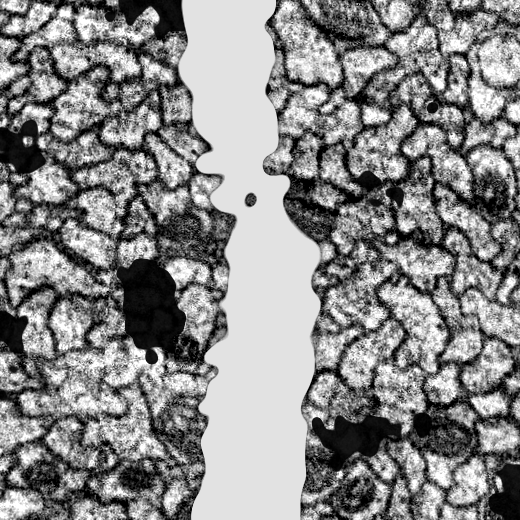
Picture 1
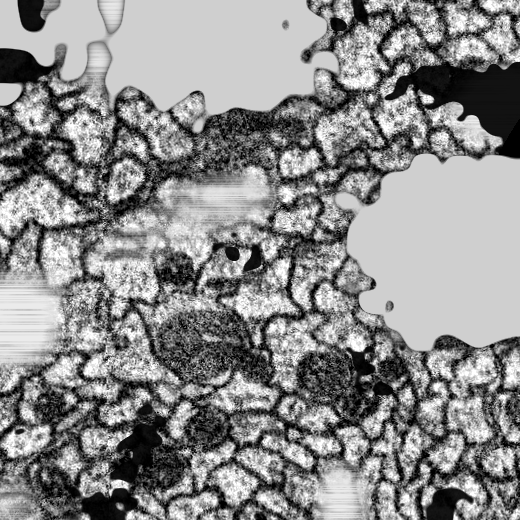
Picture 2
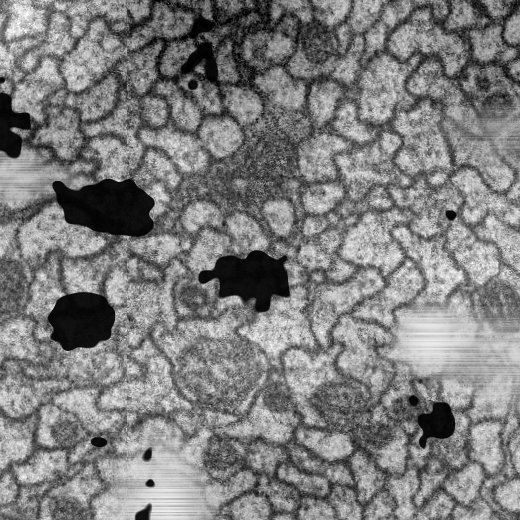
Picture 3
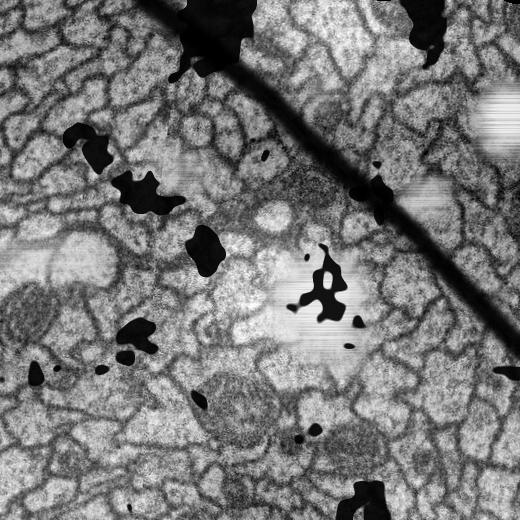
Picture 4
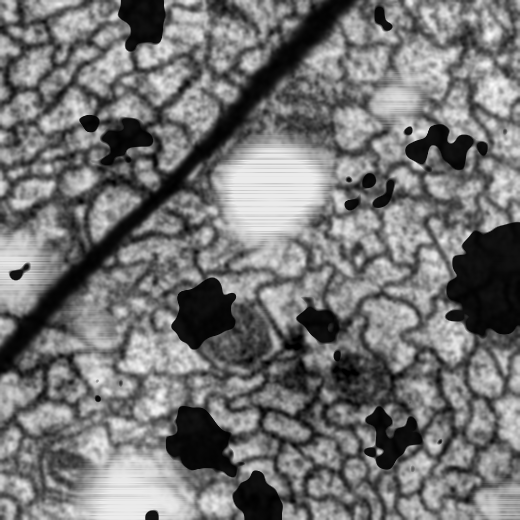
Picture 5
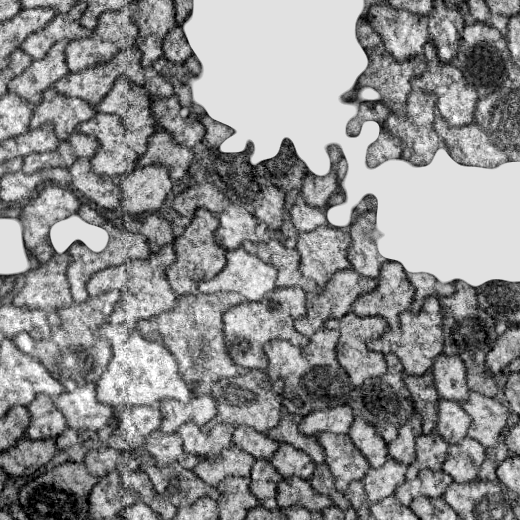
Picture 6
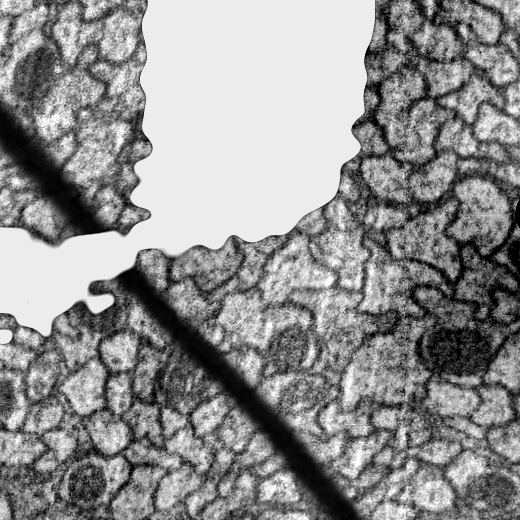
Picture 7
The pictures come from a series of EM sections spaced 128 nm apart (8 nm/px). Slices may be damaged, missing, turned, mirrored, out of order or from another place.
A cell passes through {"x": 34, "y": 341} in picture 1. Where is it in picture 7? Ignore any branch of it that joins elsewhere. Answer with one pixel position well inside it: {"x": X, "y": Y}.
{"x": 480, "y": 276}

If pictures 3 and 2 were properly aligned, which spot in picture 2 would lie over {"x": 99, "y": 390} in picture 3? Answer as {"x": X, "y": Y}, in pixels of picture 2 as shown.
{"x": 78, "y": 359}

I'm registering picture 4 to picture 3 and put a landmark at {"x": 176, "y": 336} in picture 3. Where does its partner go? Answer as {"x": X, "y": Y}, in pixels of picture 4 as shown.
{"x": 199, "y": 373}

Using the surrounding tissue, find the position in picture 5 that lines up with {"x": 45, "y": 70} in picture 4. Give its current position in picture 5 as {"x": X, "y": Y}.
{"x": 71, "y": 32}

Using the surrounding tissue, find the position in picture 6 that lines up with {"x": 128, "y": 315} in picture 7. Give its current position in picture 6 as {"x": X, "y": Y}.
{"x": 442, "y": 340}

